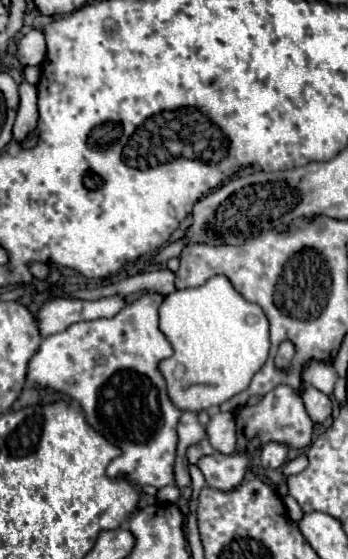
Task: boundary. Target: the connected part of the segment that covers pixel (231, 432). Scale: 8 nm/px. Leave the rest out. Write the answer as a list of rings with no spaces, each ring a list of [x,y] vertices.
[[[218,412],[210,418],[204,426],[210,444],[224,454],[234,452],[236,446],[236,430],[234,430],[234,414],[232,412]]]

